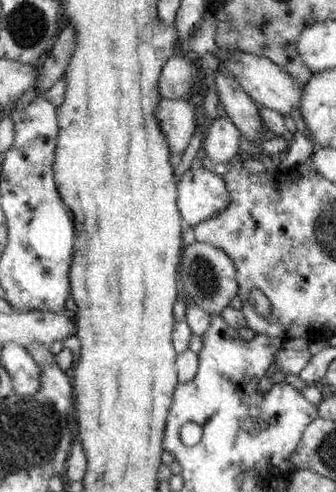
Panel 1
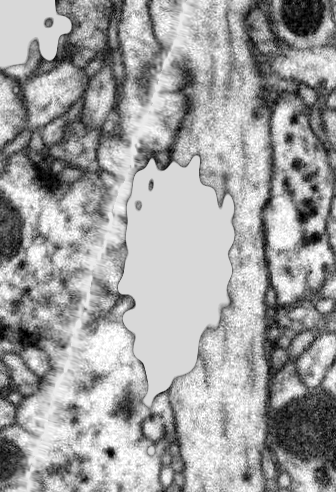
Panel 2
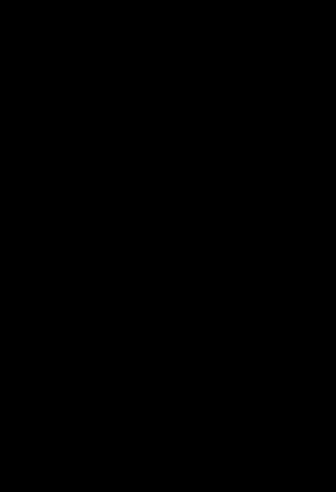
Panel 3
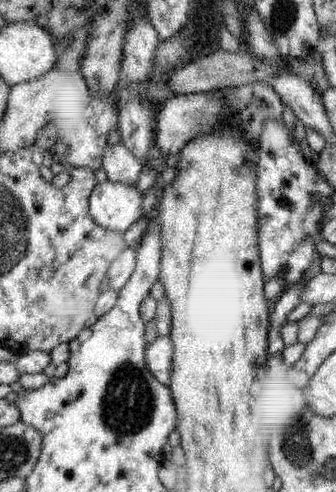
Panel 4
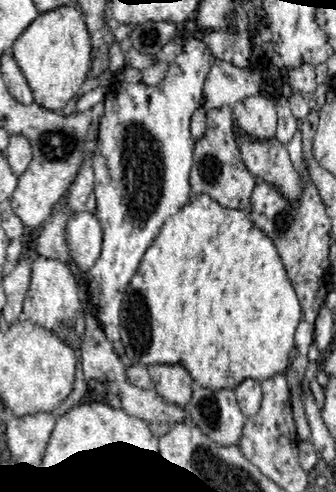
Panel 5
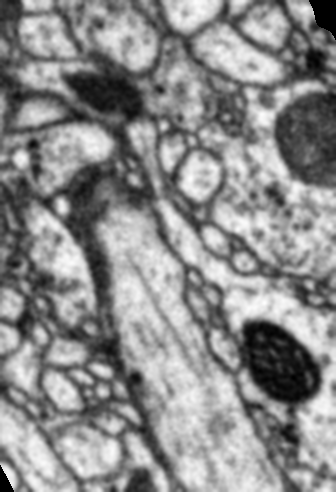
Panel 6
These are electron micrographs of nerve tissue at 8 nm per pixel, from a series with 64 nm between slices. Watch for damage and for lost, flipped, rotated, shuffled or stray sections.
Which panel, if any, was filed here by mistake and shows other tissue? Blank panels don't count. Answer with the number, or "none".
5

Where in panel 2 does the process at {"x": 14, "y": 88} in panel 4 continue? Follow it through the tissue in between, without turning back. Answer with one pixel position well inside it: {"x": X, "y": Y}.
{"x": 47, "y": 95}

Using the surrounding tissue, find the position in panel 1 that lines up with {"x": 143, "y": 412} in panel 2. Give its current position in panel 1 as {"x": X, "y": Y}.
{"x": 199, "y": 419}

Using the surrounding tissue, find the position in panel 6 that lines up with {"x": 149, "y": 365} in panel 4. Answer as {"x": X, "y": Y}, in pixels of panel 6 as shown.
{"x": 240, "y": 347}

